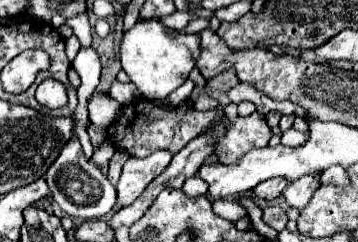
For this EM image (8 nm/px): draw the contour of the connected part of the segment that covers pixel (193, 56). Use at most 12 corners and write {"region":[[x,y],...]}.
{"region":[[161,18],[123,32],[123,70],[143,98],[165,100],[189,78],[199,36]]}

